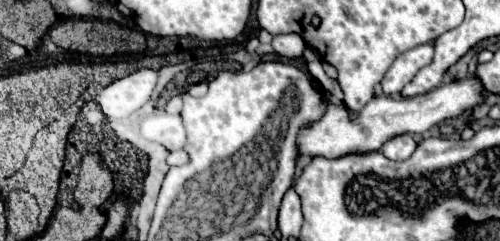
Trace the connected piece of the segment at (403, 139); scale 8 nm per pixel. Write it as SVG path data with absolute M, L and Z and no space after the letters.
M402 134L400 138L392 138L392 142L386 142L382 146L382 154L394 162L408 160L416 148L416 142L412 140L410 134Z

